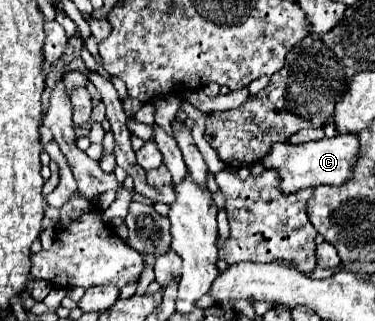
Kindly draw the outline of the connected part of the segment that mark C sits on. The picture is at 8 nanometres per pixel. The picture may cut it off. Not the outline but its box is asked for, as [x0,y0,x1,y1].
[259,133,359,193]

